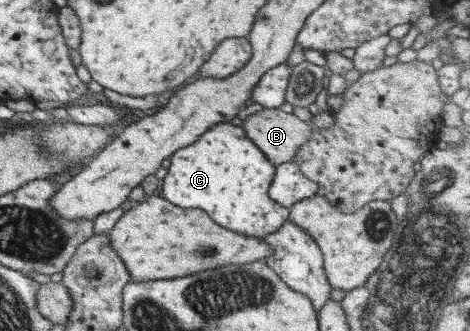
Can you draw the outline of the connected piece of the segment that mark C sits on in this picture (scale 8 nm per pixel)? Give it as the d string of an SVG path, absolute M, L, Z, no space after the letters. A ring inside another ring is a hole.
M229 122L216 123L208 131L205 131L195 143L189 147L181 147L181 151L175 151L169 159L167 173L161 181L161 197L169 203L175 203L185 209L203 209L211 219L233 233L247 235L247 237L262 238L267 234L277 231L288 216L286 207L273 203L267 197L267 187L273 179L273 164L263 157L263 153L243 135L241 127L232 125Z

